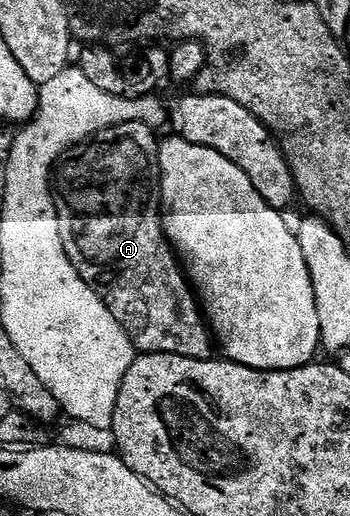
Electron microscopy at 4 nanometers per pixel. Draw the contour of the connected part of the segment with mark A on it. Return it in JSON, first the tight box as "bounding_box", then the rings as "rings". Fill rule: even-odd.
{"bounding_box":[54,123,214,359],"rings":[[[123,123],[107,127],[105,131],[99,131],[91,142],[79,143],[71,151],[65,151],[54,171],[58,233],[62,233],[66,257],[70,257],[82,281],[102,297],[118,325],[126,329],[137,352],[211,359],[214,355],[213,336],[197,296],[182,270],[181,260],[164,233],[160,143],[156,135],[157,132],[145,123]]]}

